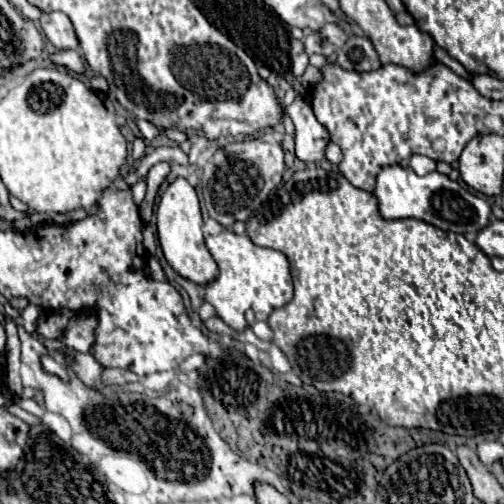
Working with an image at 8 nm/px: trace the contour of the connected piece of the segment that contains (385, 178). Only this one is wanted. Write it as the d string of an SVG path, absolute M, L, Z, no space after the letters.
M402 164L386 166L376 176L372 194L378 200L380 216L386 220L418 218L436 228L464 234L470 238L476 232L480 232L492 218L490 204L484 198L464 190L458 182L452 182L448 176L444 176L436 170L428 172L426 176L418 176L410 166L402 166Z

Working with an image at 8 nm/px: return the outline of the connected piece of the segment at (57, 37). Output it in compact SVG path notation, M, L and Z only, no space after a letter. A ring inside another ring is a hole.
M50 12L50 14L42 14L42 20L40 20L40 26L46 34L46 38L58 48L72 48L76 50L78 48L78 38L74 34L74 28L72 28L72 22L66 14L62 12Z

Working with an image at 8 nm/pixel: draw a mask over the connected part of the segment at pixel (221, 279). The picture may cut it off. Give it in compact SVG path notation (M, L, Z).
M224 230L216 236L206 236L206 246L218 264L216 280L206 284L206 302L216 308L216 314L234 330L242 332L248 326L246 314L252 312L254 320L266 320L274 308L292 300L292 278L288 260L282 252L260 248L244 234Z

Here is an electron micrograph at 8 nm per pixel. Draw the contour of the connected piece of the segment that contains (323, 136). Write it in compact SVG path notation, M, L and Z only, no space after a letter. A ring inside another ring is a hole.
M298 94L298 98L290 106L286 106L286 114L296 126L296 156L302 162L322 160L326 154L326 146L330 144L330 134L316 120L308 96Z

